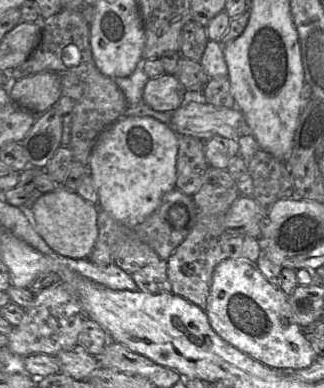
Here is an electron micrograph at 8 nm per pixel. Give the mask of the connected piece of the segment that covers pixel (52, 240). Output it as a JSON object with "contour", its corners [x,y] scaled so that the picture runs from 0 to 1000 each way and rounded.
{"contour":[[[194,479],[127,500],[90,541],[96,572],[114,601],[176,655],[222,665],[272,665],[302,611],[299,544],[290,526]]]}

